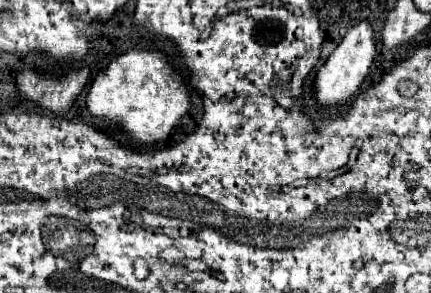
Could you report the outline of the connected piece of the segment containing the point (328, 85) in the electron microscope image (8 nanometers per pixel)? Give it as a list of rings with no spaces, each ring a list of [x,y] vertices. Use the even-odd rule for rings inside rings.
[[[360,20],[354,28],[348,30],[342,44],[330,54],[330,58],[324,62],[324,66],[318,70],[316,76],[316,100],[324,104],[330,110],[336,110],[338,106],[346,104],[350,96],[358,90],[362,80],[366,78],[372,62],[376,56],[376,40],[374,40],[374,28],[368,20]]]

